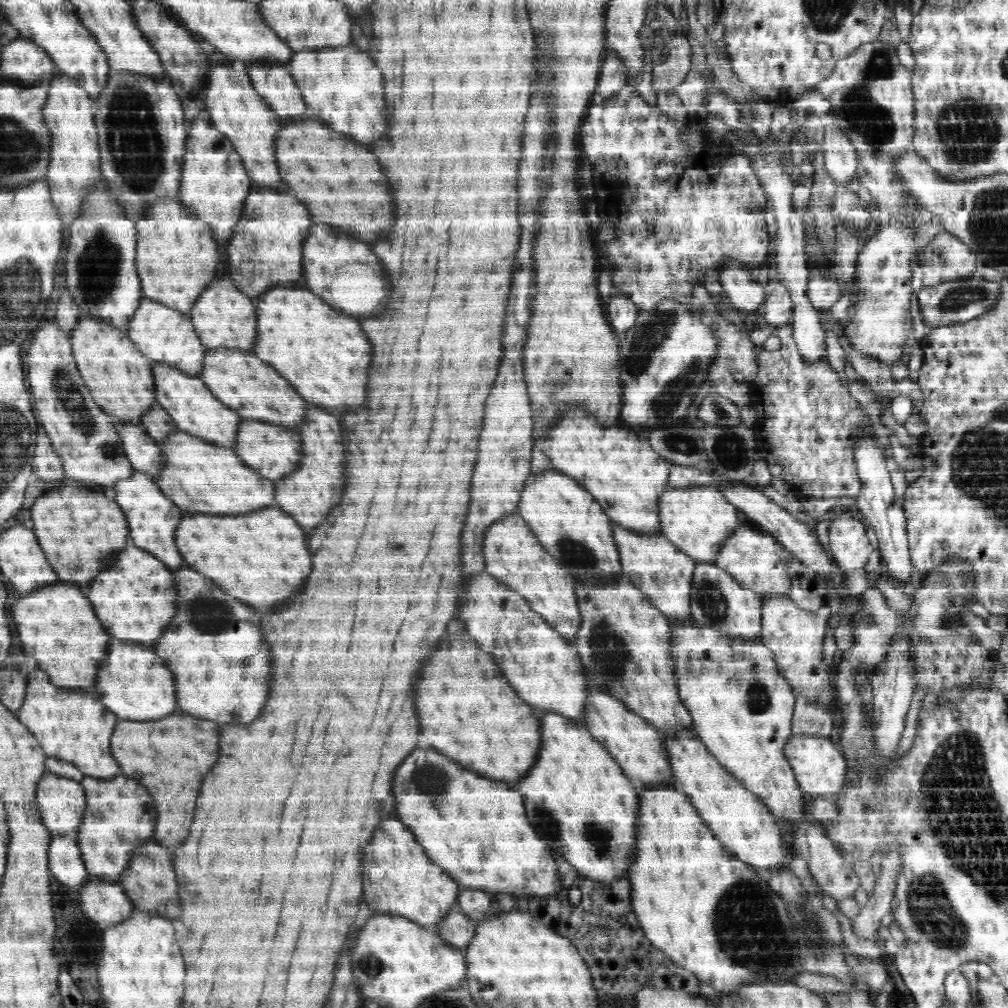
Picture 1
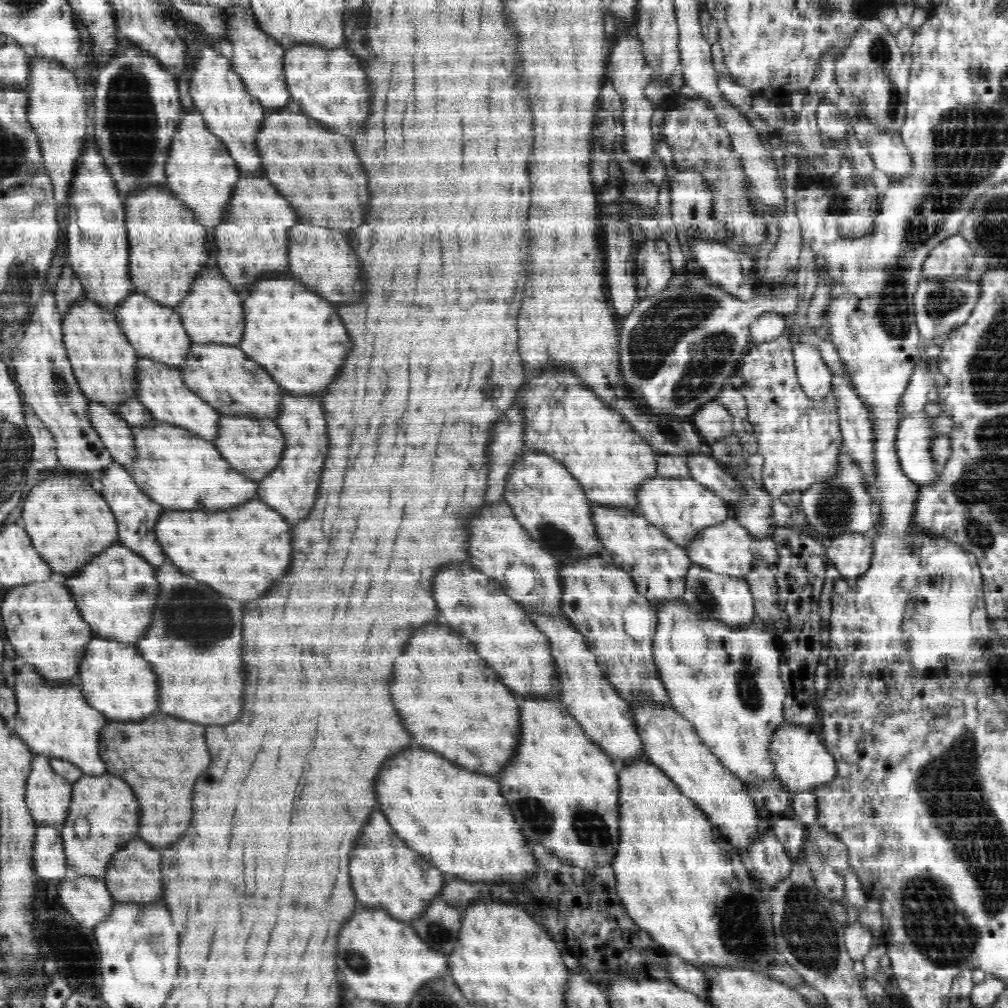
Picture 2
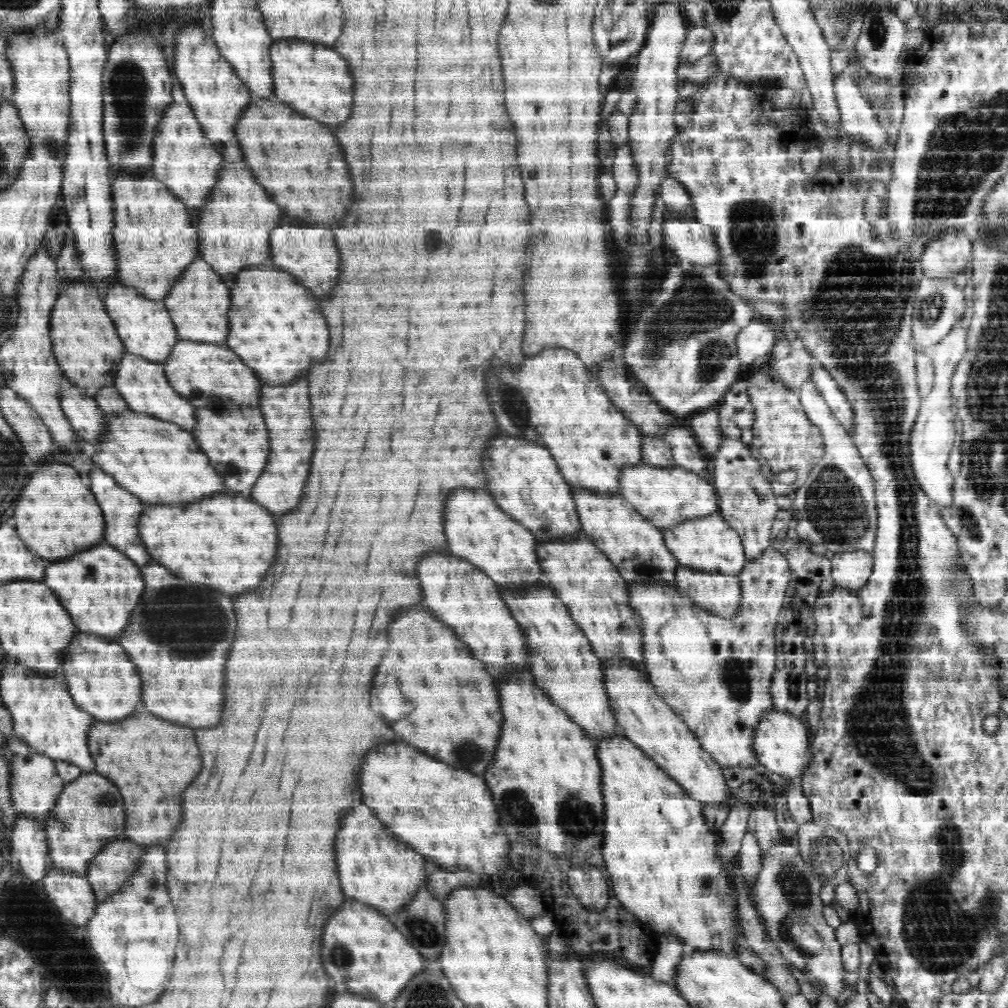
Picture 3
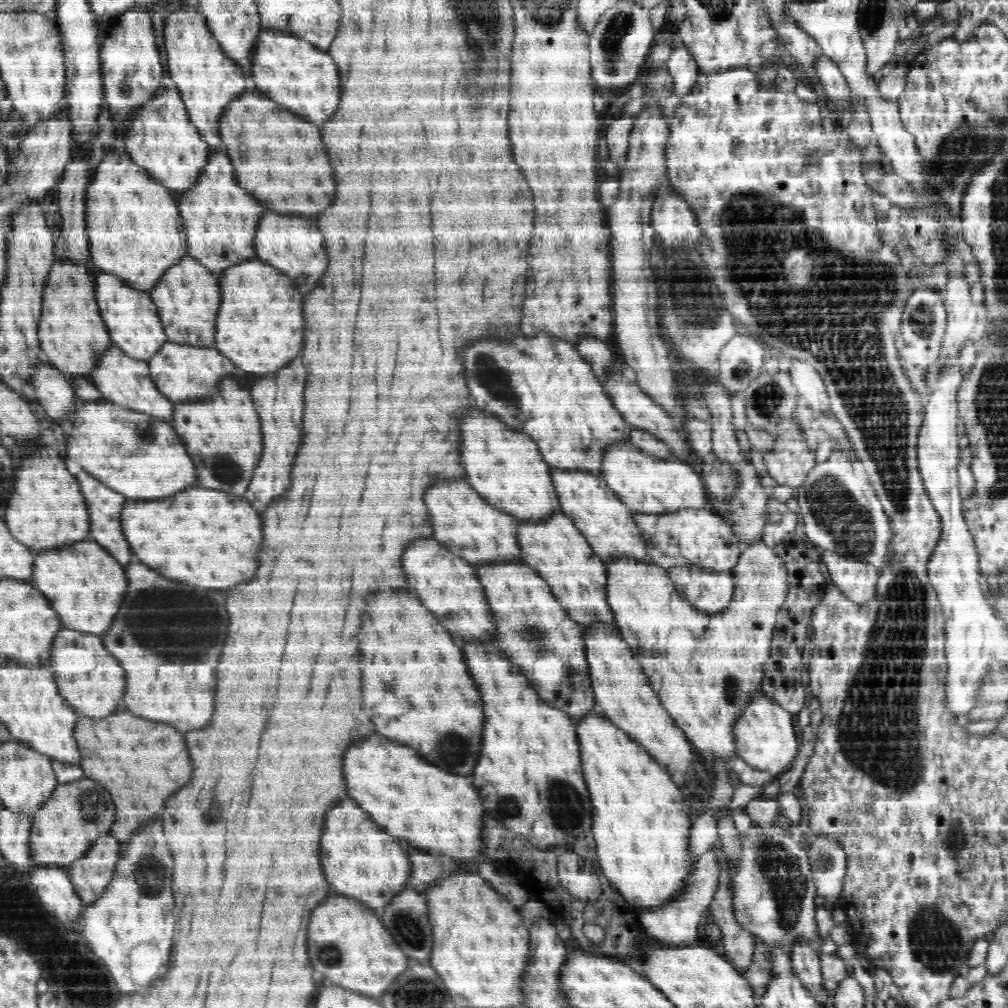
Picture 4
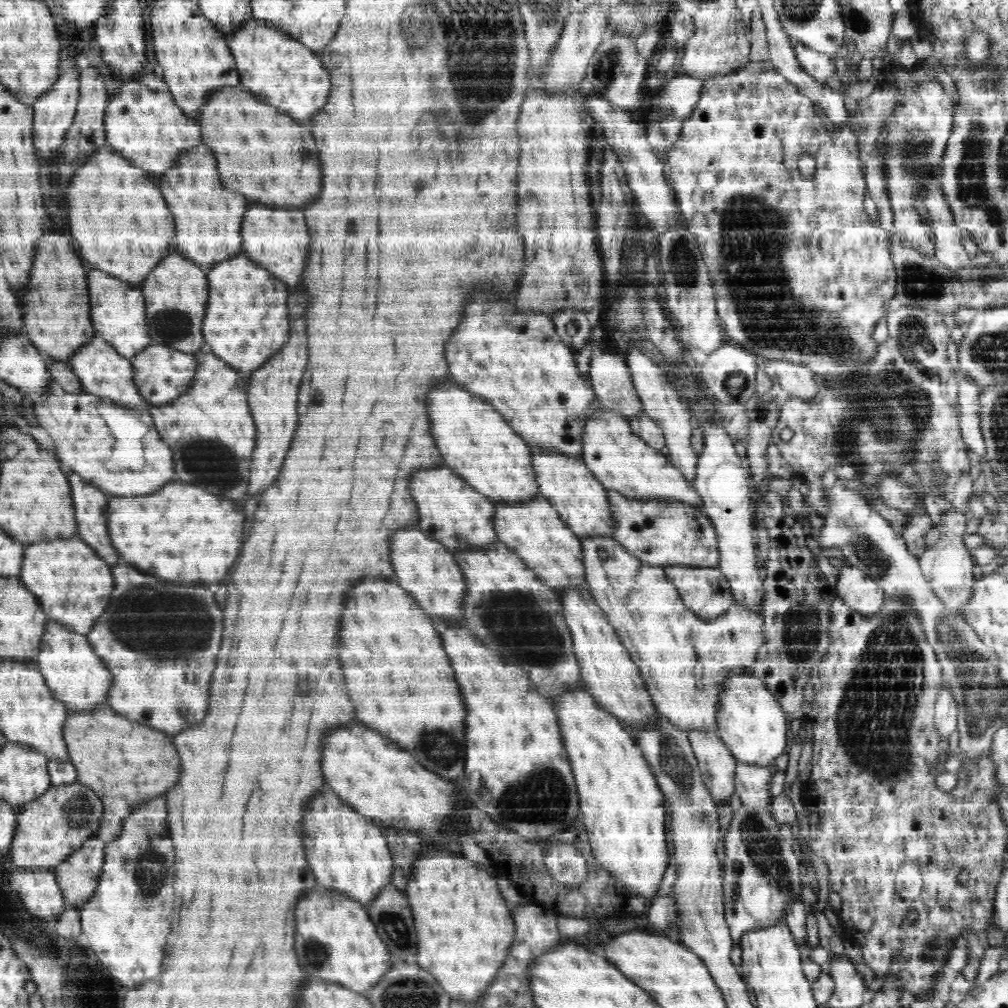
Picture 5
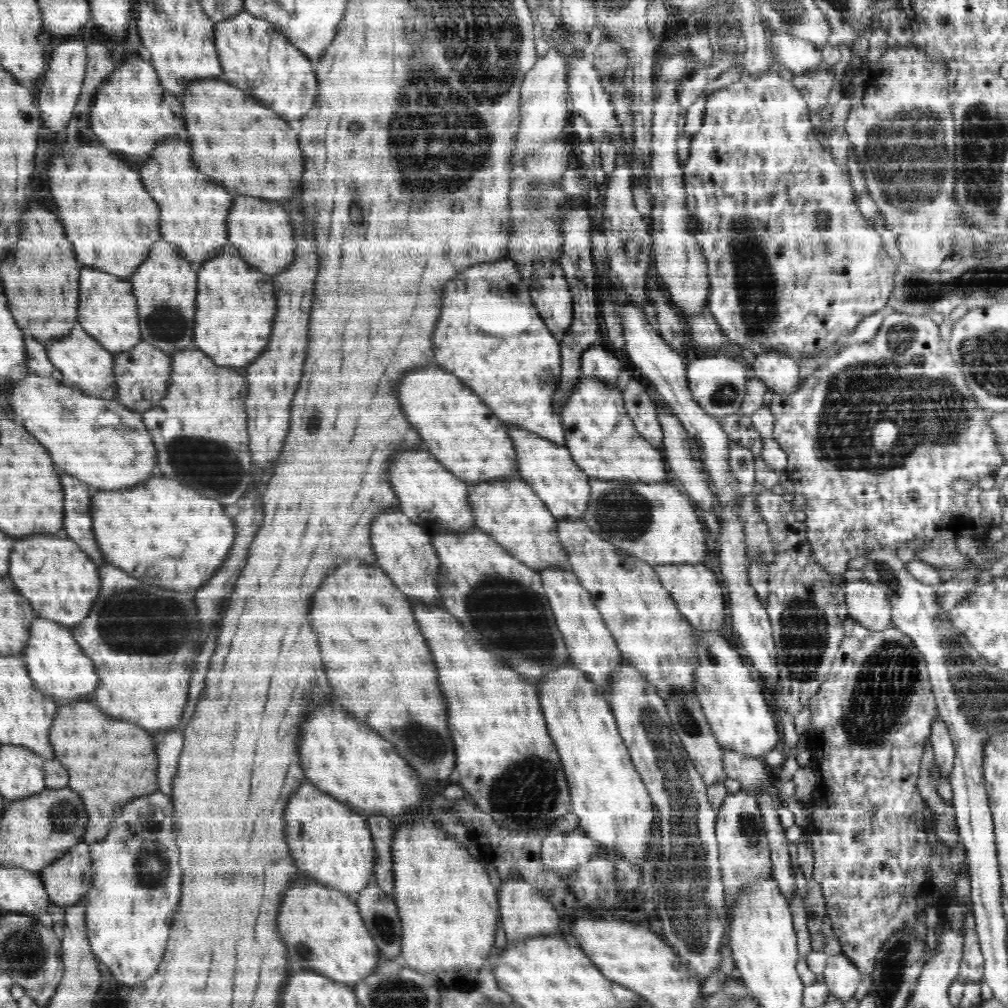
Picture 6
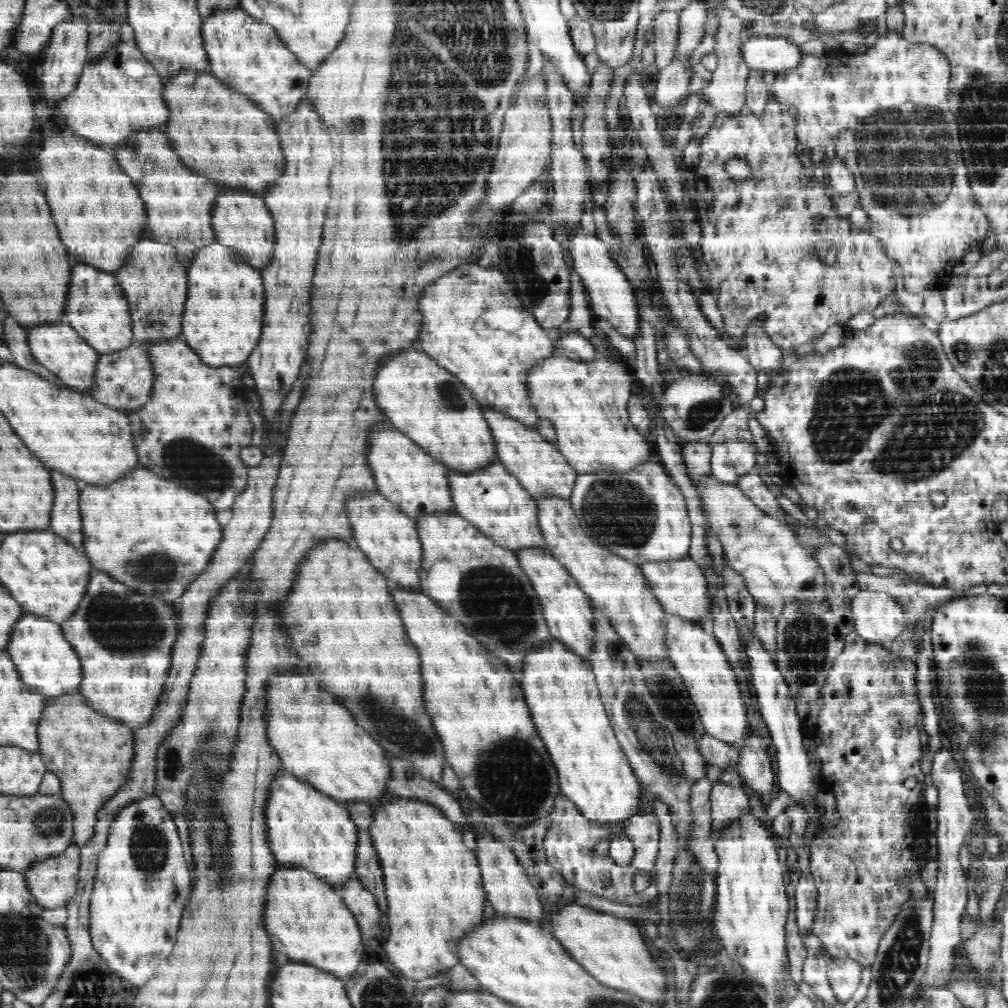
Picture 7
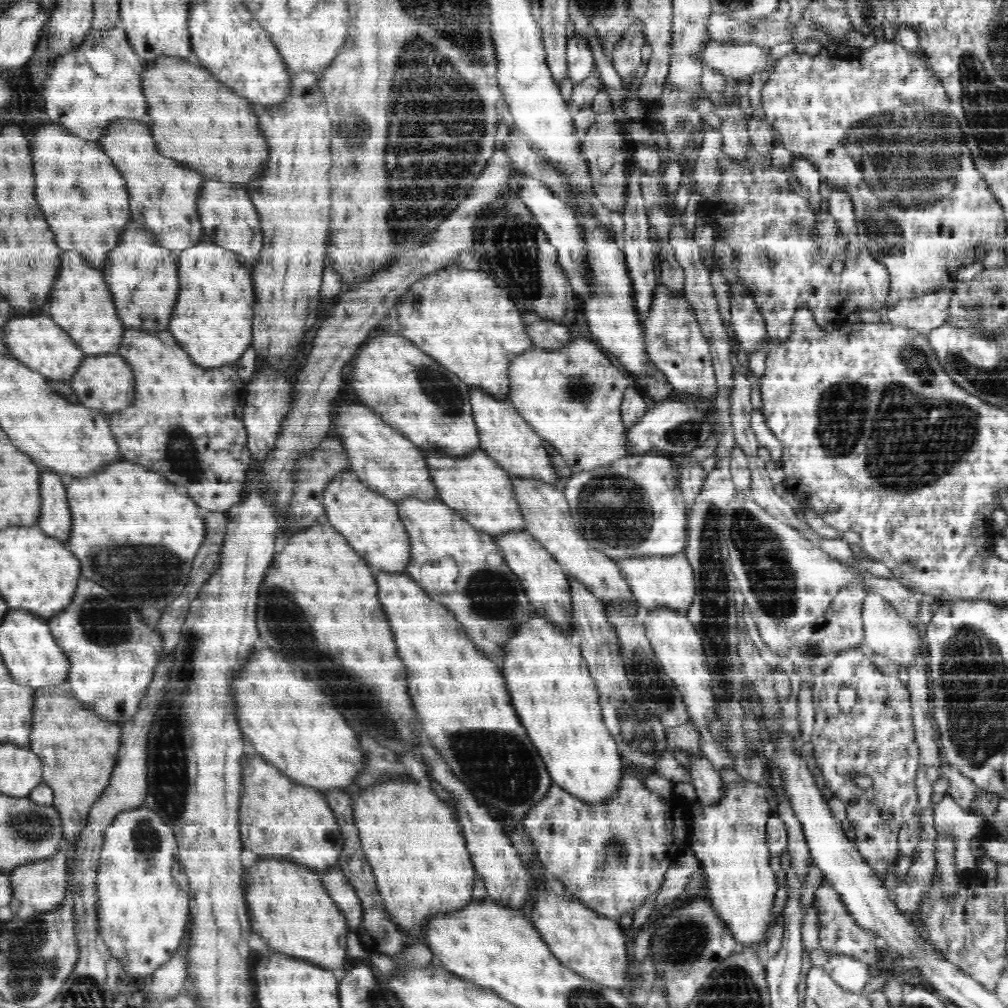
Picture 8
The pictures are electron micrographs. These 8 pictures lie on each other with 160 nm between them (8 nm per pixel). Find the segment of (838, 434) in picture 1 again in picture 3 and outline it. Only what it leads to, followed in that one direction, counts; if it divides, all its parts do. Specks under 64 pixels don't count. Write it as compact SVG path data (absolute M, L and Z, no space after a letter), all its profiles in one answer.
M758 370L754 372L752 376L754 380L758 380L758 386L749 390L748 384L748 396L752 398L751 404L754 404L754 410L756 410L756 424L754 424L754 440L751 440L750 446L756 446L758 448L759 459L765 460L765 466L770 466L771 474L780 474L784 470L794 470L795 474L798 474L798 478L795 478L793 483L771 482L772 490L776 496L787 495L790 492L795 492L799 489L810 474L812 467L818 464L822 460L824 449L824 439L821 435L820 429L812 424L812 421L807 417L801 406L801 400L798 390L790 390L783 385L783 382L779 380L770 380L768 378L768 372L766 370Z

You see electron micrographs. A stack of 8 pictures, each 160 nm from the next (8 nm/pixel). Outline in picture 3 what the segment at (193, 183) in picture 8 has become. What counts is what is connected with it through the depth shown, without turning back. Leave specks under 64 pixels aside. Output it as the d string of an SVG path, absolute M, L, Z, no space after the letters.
M224 160L224 172L220 172L220 184L216 184L216 192L212 192L211 199L208 199L204 206L198 207L200 254L212 266L214 272L224 278L230 276L228 282L235 280L235 276L246 267L270 264L270 234L287 218L283 214L282 208L268 195L264 186L260 185L252 172L244 166L246 164L228 164Z

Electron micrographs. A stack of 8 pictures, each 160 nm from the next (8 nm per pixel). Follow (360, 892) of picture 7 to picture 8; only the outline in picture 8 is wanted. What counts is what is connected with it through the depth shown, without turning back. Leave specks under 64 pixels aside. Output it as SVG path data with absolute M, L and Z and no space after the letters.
M330 867L326 872L322 872L322 879L328 894L335 900L339 911L344 914L349 930L357 932L362 923L363 910L354 887L344 872L337 867Z

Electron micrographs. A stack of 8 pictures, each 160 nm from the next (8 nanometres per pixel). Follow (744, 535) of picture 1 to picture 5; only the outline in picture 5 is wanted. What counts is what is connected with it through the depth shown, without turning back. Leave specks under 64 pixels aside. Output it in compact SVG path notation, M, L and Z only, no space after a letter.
M607 490L611 516L615 517L613 539L632 555L657 567L716 567L719 563L718 533L704 512L688 503L672 499L629 499Z

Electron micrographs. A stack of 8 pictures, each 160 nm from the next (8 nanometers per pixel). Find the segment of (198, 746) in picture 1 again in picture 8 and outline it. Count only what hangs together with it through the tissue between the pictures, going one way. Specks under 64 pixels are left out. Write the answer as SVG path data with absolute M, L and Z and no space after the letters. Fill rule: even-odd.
M58 685L58 688L50 686L50 688L34 691L36 702L32 708L32 730L28 747L44 760L43 782L53 790L53 805L60 815L65 844L73 847L79 834L87 826L85 820L91 811L91 806L110 784L111 775L116 766L116 756L118 756L116 752L120 746L120 726L104 722L92 710L86 710L76 697L70 696L68 686ZM58 748L60 752L64 748L64 762L54 762L54 752L58 752Z

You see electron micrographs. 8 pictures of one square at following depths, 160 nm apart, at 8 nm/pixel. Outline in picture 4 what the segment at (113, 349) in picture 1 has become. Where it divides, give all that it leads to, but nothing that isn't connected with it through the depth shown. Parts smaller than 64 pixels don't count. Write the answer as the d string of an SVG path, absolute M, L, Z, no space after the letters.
M56 260L48 273L48 288L39 318L39 343L50 362L68 376L88 376L98 367L99 358L110 348L111 336L102 320L96 298L95 282L84 265Z

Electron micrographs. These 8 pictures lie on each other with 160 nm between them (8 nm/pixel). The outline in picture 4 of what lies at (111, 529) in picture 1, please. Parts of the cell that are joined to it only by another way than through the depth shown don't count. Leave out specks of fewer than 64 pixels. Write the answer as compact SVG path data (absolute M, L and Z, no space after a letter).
M43 445L28 450L16 476L16 488L4 512L4 520L16 540L32 550L58 550L66 544L88 538L90 524L82 492L58 452Z

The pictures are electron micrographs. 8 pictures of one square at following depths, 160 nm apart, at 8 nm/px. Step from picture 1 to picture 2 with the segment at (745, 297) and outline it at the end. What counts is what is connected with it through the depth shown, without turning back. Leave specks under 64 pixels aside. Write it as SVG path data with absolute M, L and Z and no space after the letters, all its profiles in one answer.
M692 240L692 244L688 244L688 250L684 252L690 252L702 268L708 268L706 278L718 284L726 293L736 294L742 284L750 284L750 280L744 282L740 256L726 244L714 240Z

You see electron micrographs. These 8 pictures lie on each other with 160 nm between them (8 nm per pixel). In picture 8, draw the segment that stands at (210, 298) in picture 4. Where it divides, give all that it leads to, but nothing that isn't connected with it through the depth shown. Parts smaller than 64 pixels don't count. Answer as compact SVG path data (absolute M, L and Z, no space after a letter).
M137 223L123 230L120 242L107 256L103 272L107 287L112 292L119 319L125 328L158 332L168 328L172 308L179 299L179 265L176 253L162 248L152 233Z

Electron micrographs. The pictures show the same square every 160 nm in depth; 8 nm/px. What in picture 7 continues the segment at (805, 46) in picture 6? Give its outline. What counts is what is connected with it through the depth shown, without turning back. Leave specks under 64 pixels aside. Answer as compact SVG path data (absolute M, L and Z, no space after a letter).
M750 35L741 44L741 57L749 70L770 70L774 73L798 66L806 55L790 38Z

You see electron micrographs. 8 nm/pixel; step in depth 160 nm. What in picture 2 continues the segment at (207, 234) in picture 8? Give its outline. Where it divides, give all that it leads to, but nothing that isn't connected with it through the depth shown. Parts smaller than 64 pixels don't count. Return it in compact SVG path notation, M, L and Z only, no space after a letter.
M300 222L292 228L290 239L288 239L289 268L287 275L301 282L306 288L318 292L324 296L328 302L352 302L362 294L362 282L360 282L360 268L358 268L358 258L350 250L346 236L342 236L338 230L332 234L332 230L319 227L317 224Z

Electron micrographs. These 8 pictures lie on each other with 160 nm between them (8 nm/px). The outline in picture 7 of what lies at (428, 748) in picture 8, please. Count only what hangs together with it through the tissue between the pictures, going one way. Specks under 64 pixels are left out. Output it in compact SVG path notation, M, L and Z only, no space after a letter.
M484 831L475 835L476 858L484 880L484 890L488 893L496 914L500 916L516 917L520 920L532 922L536 916L544 914L544 908L534 885L526 874L524 867L518 861L518 857L510 849L510 845L504 841L498 841L492 833Z

